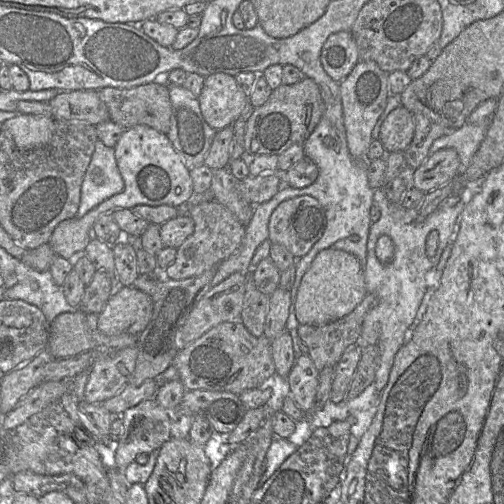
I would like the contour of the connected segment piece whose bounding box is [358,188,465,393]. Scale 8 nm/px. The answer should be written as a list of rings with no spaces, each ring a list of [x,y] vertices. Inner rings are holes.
[[[382,188],[374,189],[373,205],[379,207],[380,217],[369,228],[363,272],[366,291],[377,298],[377,303],[364,318],[358,346],[361,349],[367,346],[378,348],[379,363],[374,385],[381,393],[388,382],[394,357],[414,327],[417,309],[427,290],[428,273],[438,264],[440,253],[446,247],[465,203],[460,201],[449,208],[437,208],[421,222],[415,220],[416,210],[392,203]],[[381,235],[389,236],[394,244],[394,256],[387,264],[381,264],[375,255],[375,244]]]

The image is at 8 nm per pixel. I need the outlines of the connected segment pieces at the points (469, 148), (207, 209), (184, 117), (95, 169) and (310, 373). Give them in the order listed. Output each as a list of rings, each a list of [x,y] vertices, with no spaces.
[[[490,119],[475,124],[466,122],[462,127],[434,140],[429,154],[436,153],[444,148],[455,149],[460,161],[458,175],[463,175],[469,167],[473,155],[485,138],[489,124]]]
[[[205,201],[188,207],[187,215],[193,219],[194,231],[176,249],[175,260],[161,272],[165,278],[181,280],[199,276],[213,265],[229,258],[242,244],[246,226],[242,225],[235,215],[219,202]]]
[[[167,84],[172,105],[171,125],[166,136],[185,166],[204,165],[216,130],[202,116],[198,97],[183,86]]]
[[[98,139],[81,185],[76,217],[83,217],[91,209],[123,189],[124,181],[117,167],[114,148],[107,147]]]
[[[302,354],[295,359],[287,375],[290,398],[304,414],[311,414],[318,389],[318,374],[312,359]]]

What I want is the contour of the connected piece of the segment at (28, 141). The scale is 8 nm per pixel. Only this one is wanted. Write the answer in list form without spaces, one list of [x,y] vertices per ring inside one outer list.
[[[17,114],[4,121],[1,131],[8,131],[21,150],[30,150],[44,146],[54,132],[54,119],[50,116]]]

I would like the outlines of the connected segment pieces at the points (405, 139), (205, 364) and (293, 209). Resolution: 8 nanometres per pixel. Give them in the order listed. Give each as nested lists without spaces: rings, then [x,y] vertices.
[[[404,106],[392,110],[383,121],[379,140],[387,153],[403,152],[410,145],[415,132],[414,114]]]
[[[222,322],[178,350],[172,365],[186,390],[227,391],[239,395],[246,389],[258,388],[276,373],[270,343],[265,336],[253,336],[243,323]]]
[[[310,195],[297,196],[284,200],[272,212],[268,223],[268,240],[285,246],[299,259],[321,238],[325,226],[325,212],[320,202]]]

